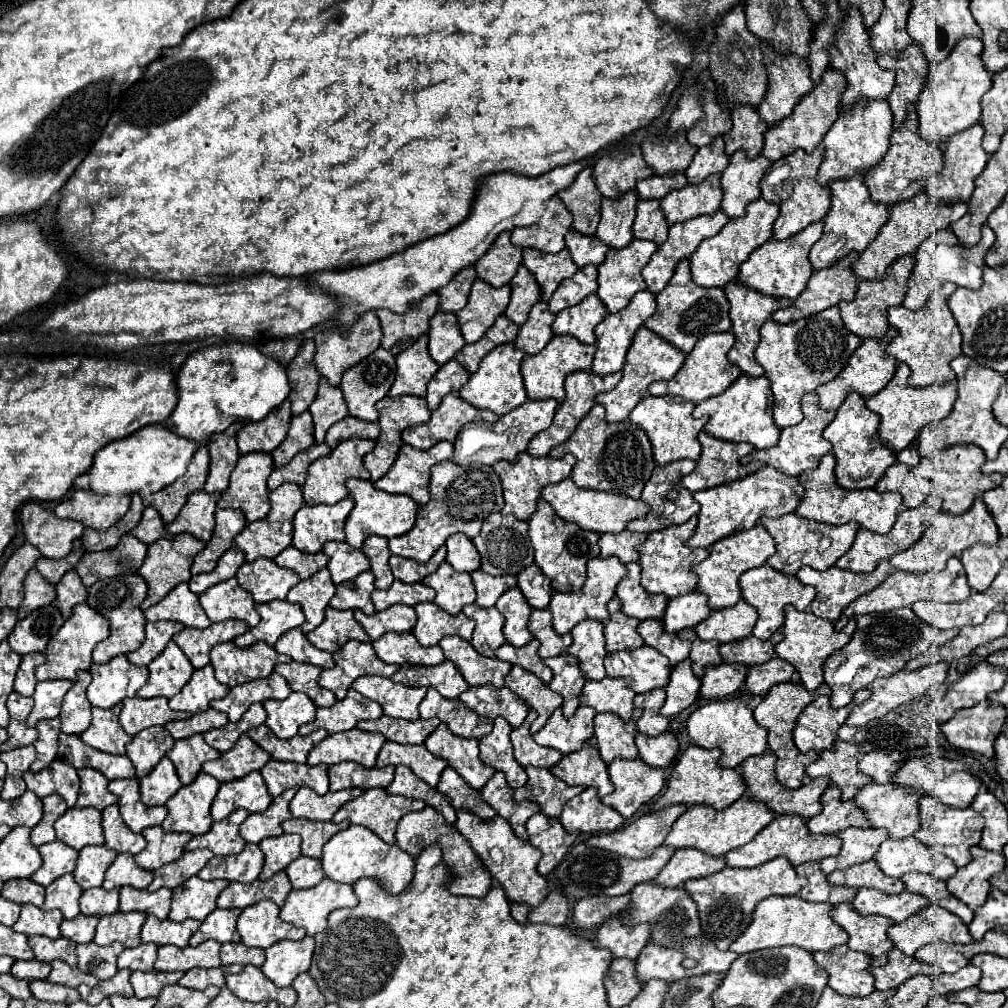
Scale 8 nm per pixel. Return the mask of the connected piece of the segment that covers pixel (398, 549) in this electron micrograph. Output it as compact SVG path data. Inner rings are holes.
M451 460L443 464L435 464L431 468L431 482L429 482L431 500L419 508L415 526L397 538L389 540L389 552L395 556L411 558L423 564L427 558L435 554L447 540L447 536L455 532L463 532L467 538L475 538L481 532L481 524L495 512L503 508L503 492L501 480L491 466L457 466Z

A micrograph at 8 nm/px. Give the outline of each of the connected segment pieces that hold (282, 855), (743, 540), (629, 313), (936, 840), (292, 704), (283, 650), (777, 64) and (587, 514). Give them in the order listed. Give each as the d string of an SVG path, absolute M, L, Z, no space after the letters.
M281 834L277 838L261 840L261 850L265 854L265 866L259 874L261 880L269 880L279 870L285 870L293 860L301 856L301 836Z
M757 524L751 530L743 530L743 532L735 532L719 542L715 542L709 548L709 558L703 560L697 568L695 574L699 576L699 584L697 590L703 592L707 596L707 606L711 610L723 610L723 608L731 608L735 606L735 602L741 600L741 586L739 586L739 576L745 570L763 566L765 560L769 556L775 554L775 540L771 538L771 534Z
M643 290L643 292L637 292L637 296L617 314L609 314L605 316L605 320L595 328L595 346L597 346L597 352L595 352L595 360L593 360L593 368L591 372L593 374L611 374L611 372L621 372L623 370L623 364L625 364L625 354L627 354L627 348L635 336L635 332L643 326L643 322L655 312L655 296L649 292L649 290Z
M923 796L919 800L919 818L921 818L921 828L915 832L915 838L919 842L949 856L955 862L955 866L965 866L971 860L969 848L981 840L983 816L979 816L971 808L955 810L955 808L947 808L945 804L939 804L939 800L931 800L931 796Z
M291 692L285 700L265 700L263 708L267 712L265 724L273 730L273 734L281 740L289 740L297 736L301 724L315 720L315 704L299 692Z
M299 628L285 632L277 644L275 650L279 654L287 654L291 656L295 662L305 662L305 664L313 664L319 668L331 668L333 666L333 656L313 648L313 644L305 638L303 632L299 632Z
M763 44L763 62L767 66L767 72L769 72L769 88L767 88L767 96L763 98L763 104L761 108L757 110L761 120L773 128L775 124L779 124L783 118L787 118L795 104L801 102L803 96L807 96L813 88L811 84L811 78L809 78L809 64L807 60L797 60L797 56L783 56L783 54L777 54L773 52L771 48L767 48Z
M571 478L559 482L559 484L551 484L545 486L541 490L541 498L547 500L553 510L557 512L557 516L561 516L567 522L577 524L579 528L585 528L589 532L597 532L597 534L619 534L625 530L625 526L631 520L643 518L649 508L647 504L643 504L643 500L633 500L633 498L625 498L619 494L609 494L609 492L595 492L595 490L583 490L579 486L575 486L575 482Z

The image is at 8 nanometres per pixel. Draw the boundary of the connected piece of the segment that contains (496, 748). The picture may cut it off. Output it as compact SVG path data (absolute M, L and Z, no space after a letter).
M497 718L493 730L487 736L483 736L483 740L479 740L479 748L481 748L479 758L485 766L491 766L497 772L503 772L507 778L507 784L513 790L517 790L525 786L527 774L523 766L519 766L517 760L513 758L513 746L509 740L511 730L513 728L507 724L507 720Z

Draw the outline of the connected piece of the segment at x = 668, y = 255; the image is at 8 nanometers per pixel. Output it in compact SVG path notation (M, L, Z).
M717 210L717 212L711 214L711 216L699 216L699 218L691 218L689 222L673 224L673 226L669 228L669 238L657 248L657 252L651 256L649 264L643 268L643 278L645 278L645 282L647 282L647 288L649 288L653 294L659 294L659 290L663 290L663 288L669 284L675 266L677 266L683 258L689 258L689 256L699 248L701 240L715 236L727 222L729 222L729 218L723 216L721 210Z

